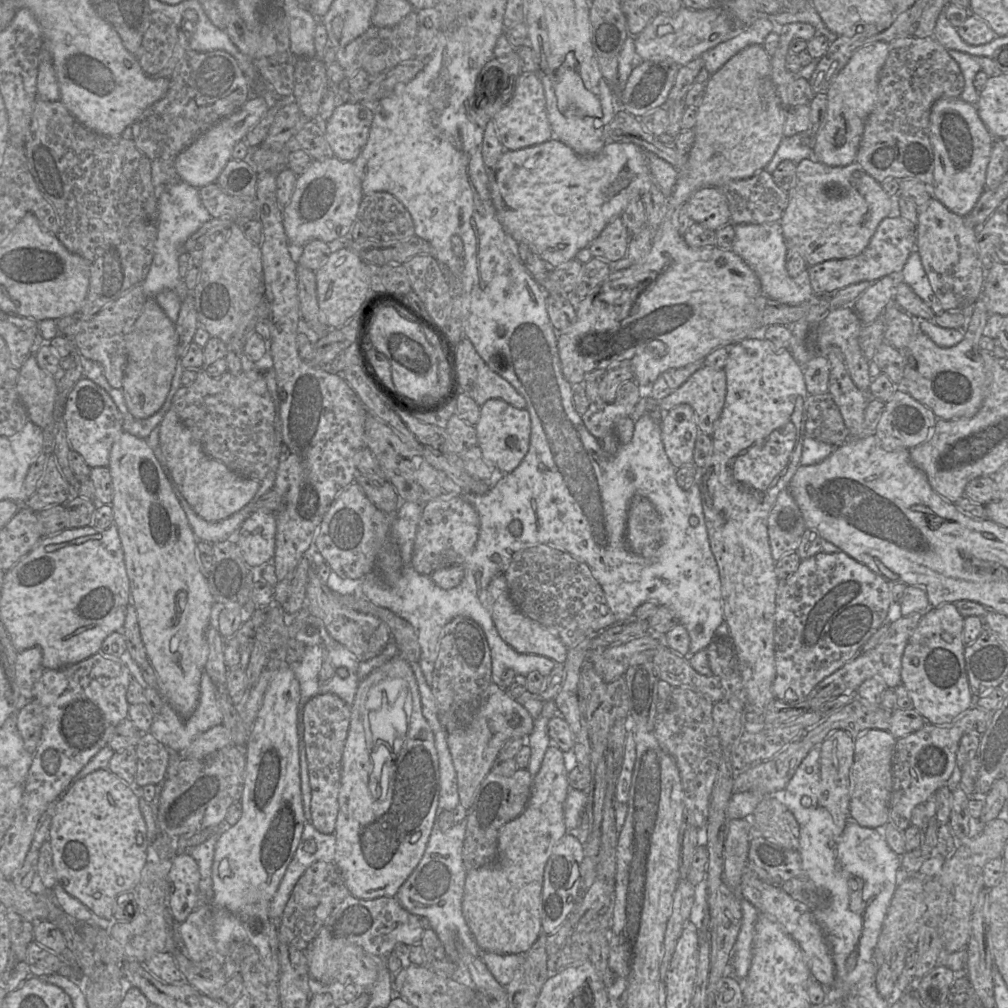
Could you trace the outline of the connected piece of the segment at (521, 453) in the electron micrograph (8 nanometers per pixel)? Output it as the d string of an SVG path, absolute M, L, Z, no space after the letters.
M498 398L489 399L480 406L475 430L477 446L481 449L484 460L500 474L508 474L517 468L529 450L531 421L526 408L515 408Z

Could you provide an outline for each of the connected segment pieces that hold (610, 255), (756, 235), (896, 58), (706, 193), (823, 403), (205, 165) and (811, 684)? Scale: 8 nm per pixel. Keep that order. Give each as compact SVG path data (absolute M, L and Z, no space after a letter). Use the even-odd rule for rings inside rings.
M621 216L614 217L588 246L593 257L609 263L626 257L630 234Z
M779 222L735 225L731 250L740 256L758 277L762 293L773 300L789 305L799 305L809 300L813 292L808 269L790 277L786 269L787 245Z
M934 36L889 43L889 56L879 75L877 102L865 122L856 162L881 184L888 178L916 179L932 187L931 108L939 99L960 98L964 86L958 63Z
M703 187L686 202L688 215L693 222L716 231L730 223L730 211L726 196L718 187Z
M830 393L808 395L804 419L805 436L840 446L849 438L849 431Z
M252 95L239 110L219 121L179 153L174 159L179 180L198 189L210 183L217 182L220 173L232 159L234 146L239 141L245 140L250 129L257 125L267 113L270 102L270 100L266 100L261 95Z
M821 551L801 560L798 569L777 587L775 698L785 702L807 699L820 681L861 653L863 645L887 622L892 603L891 583L845 552Z

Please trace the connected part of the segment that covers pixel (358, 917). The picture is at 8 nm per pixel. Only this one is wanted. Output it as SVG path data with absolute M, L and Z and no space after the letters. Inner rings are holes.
M348 894L305 949L309 975L323 985L331 985L338 970L339 953L345 946L357 945L373 956L387 957L398 943L419 944L423 931L419 917L408 912L395 897L359 899Z

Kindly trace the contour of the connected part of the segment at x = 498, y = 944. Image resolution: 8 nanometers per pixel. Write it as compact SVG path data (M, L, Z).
M551 744L539 772L533 777L532 791L525 810L506 823L499 832L496 859L478 869L467 872L462 912L478 946L486 952L498 954L526 954L542 933L541 903L544 869L553 848L567 833L564 822L564 802L570 789L568 782L570 756Z

